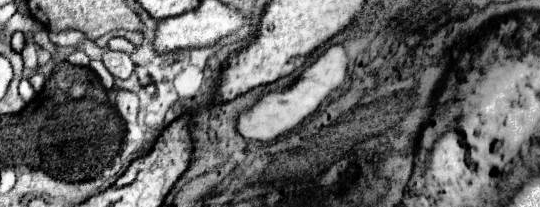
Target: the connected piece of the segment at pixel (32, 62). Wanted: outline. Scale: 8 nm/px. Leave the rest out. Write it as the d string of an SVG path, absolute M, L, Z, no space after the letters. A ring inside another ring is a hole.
M26 38L26 44L24 44L24 50L22 50L22 58L24 58L24 66L30 70L30 72L34 72L36 70L36 44L34 44L34 40L30 40L30 38Z

